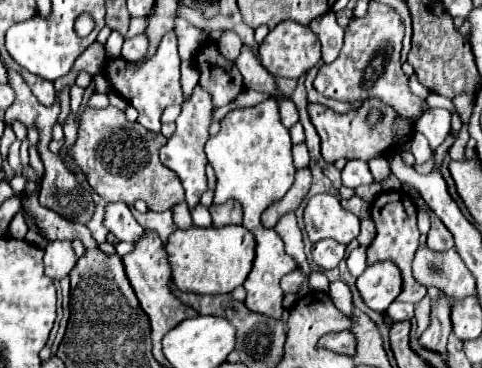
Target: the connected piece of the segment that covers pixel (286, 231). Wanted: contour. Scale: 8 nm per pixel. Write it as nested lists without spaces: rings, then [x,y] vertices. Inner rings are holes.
[[[294,212],[284,214],[284,216],[278,220],[278,224],[274,226],[274,230],[282,236],[282,240],[284,240],[284,244],[286,244],[286,252],[298,262],[298,268],[300,268],[306,276],[310,276],[310,266],[308,266],[308,262],[306,262],[304,244],[302,244],[302,232],[300,232],[300,228],[298,228],[298,224],[296,224]]]

